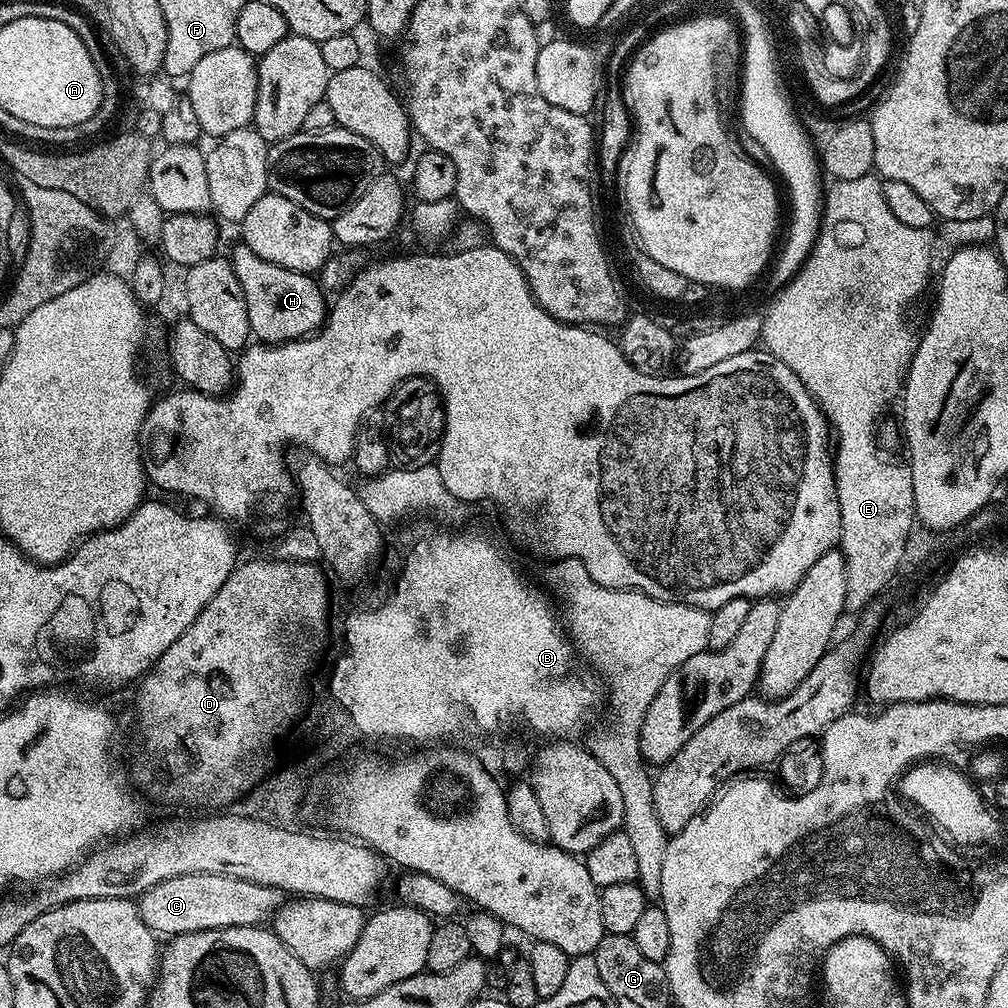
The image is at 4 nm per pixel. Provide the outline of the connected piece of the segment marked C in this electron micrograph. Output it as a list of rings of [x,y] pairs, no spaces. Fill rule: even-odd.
[[[182,874],[158,882],[158,886],[139,897],[138,907],[142,922],[146,922],[150,931],[171,938],[215,928],[264,926],[285,903],[285,893],[277,888],[258,886],[242,878],[230,878],[226,874]]]

